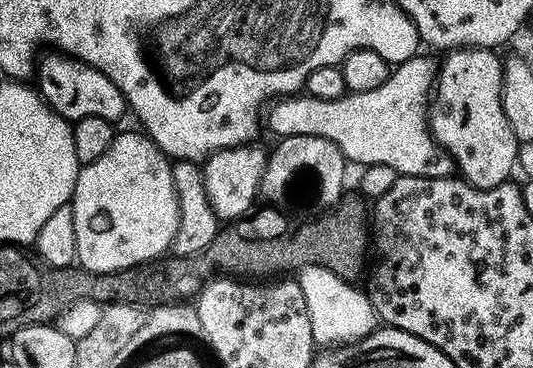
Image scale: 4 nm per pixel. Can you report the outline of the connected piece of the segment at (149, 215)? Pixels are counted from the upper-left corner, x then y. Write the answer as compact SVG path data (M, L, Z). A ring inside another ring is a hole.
M127 131L124 135L116 134L109 147L95 161L80 166L75 192L71 195L69 205L73 209L73 225L77 229L77 263L85 271L120 271L126 267L135 267L139 263L149 263L153 259L166 256L174 241L174 234L177 233L179 202L173 189L172 160L164 155L162 149L146 133L135 131Z

